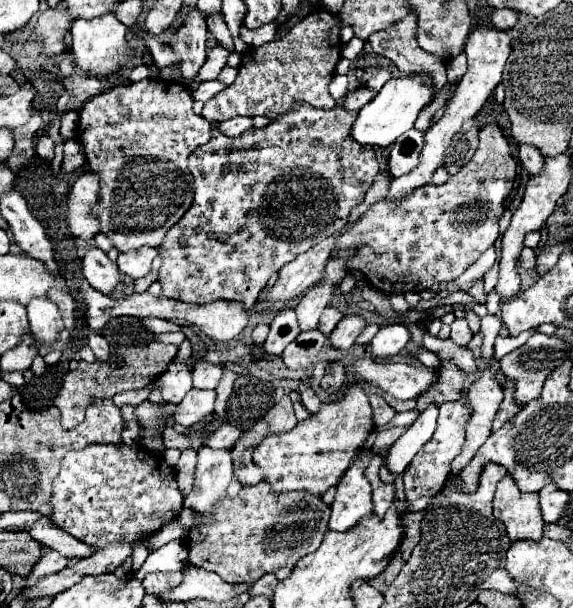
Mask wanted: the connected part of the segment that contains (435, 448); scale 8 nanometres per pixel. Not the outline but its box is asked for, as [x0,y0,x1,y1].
[403,402,469,512]

